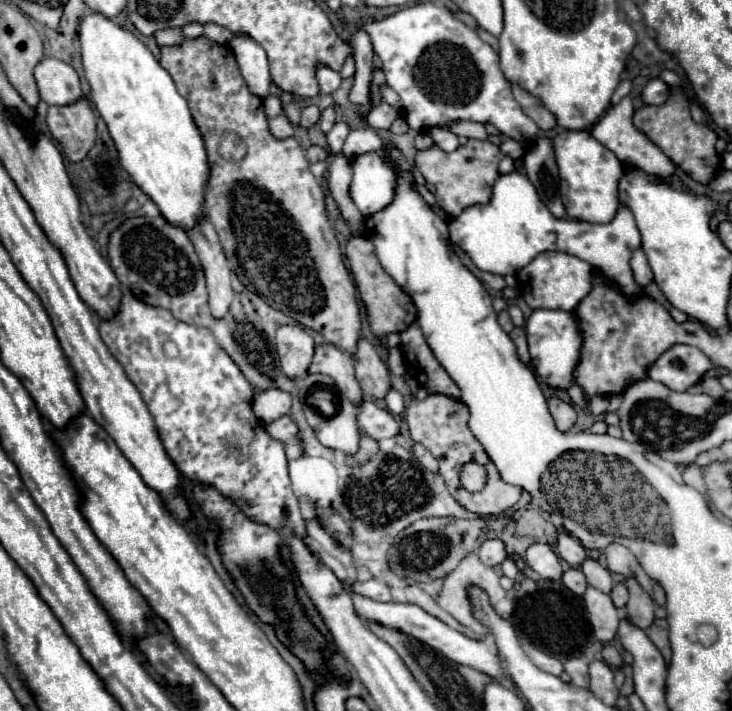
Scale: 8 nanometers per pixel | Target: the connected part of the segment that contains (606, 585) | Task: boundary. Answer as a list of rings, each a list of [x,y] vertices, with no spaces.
[[[586,558],[586,560],[582,562],[580,570],[584,572],[584,576],[586,576],[588,584],[590,584],[590,586],[594,586],[594,588],[598,588],[600,592],[610,594],[610,590],[614,588],[614,580],[612,580],[610,570],[608,570],[608,568],[604,568],[604,566],[600,566],[596,560]]]

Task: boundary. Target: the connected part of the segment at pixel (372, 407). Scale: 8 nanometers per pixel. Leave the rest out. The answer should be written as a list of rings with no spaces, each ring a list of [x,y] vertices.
[[[362,400],[358,404],[358,426],[370,438],[392,438],[398,434],[398,424],[388,410],[378,408],[372,400]]]

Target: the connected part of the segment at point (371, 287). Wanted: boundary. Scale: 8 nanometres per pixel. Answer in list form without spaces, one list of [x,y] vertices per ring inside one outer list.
[[[382,272],[382,274],[354,274],[354,280],[360,290],[362,302],[366,304],[370,328],[378,338],[384,340],[384,336],[388,332],[404,332],[416,320],[416,306],[412,302],[412,298],[386,272]]]

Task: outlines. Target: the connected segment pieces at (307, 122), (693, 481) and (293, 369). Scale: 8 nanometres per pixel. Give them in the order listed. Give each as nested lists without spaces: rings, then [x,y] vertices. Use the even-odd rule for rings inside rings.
[[[306,106],[306,108],[302,110],[300,126],[302,126],[302,128],[310,128],[310,126],[314,126],[318,120],[320,120],[320,110],[318,110],[316,106]]]
[[[690,464],[686,470],[684,470],[684,482],[696,490],[700,490],[702,494],[706,494],[706,484],[704,484],[704,474],[702,474],[702,468],[696,466],[696,464]]]
[[[280,326],[276,334],[276,352],[280,356],[282,372],[288,378],[304,378],[308,376],[308,366],[312,362],[312,350],[314,340],[308,336],[308,332],[298,326]]]

